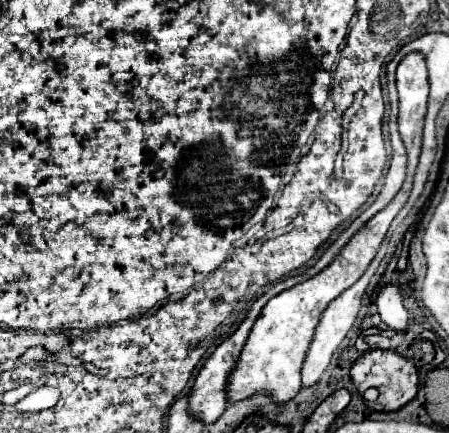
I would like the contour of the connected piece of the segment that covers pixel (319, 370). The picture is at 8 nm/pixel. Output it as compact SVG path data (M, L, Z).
M375 257L375 259L371 261L369 269L363 273L363 277L361 277L355 285L351 285L349 289L345 289L345 291L343 291L333 303L329 303L329 307L323 311L323 317L321 317L317 329L315 329L313 341L311 341L309 351L307 351L307 355L305 355L305 361L303 361L303 369L301 369L303 387L313 387L313 385L321 379L323 371L327 369L327 365L329 365L329 361L331 361L331 355L333 355L335 349L337 349L337 345L343 341L343 337L347 335L347 331L349 331L351 325L355 323L357 313L359 313L359 305L361 305L361 295L365 293L365 289L367 289L367 285L369 285L369 279L375 275L375 271L377 271L377 267L379 267L379 263L381 263L381 261L377 261L377 259L379 259L379 257Z

